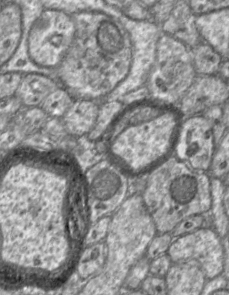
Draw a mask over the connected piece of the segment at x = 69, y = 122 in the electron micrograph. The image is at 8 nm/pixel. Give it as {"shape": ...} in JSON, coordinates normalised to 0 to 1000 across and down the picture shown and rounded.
{"shape":[[[328,336],[266,400],[297,454],[319,464],[371,464],[410,431],[432,369],[432,342]]]}

